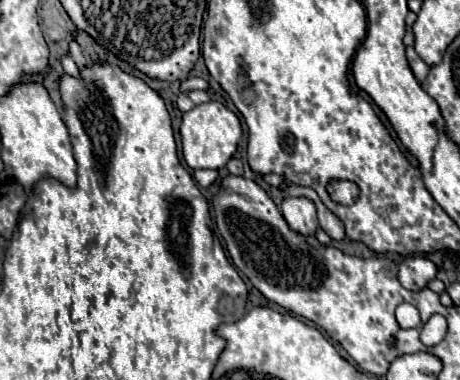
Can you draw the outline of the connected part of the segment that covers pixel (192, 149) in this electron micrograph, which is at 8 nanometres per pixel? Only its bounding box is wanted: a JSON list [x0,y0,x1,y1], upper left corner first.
[179,100,243,170]

